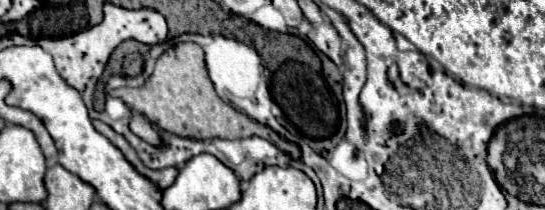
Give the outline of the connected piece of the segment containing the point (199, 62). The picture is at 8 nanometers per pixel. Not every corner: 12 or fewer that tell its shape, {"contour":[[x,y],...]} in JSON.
{"contour":[[203,48],[163,52],[139,88],[117,88],[133,112],[183,138],[261,136],[269,126],[223,102]]}

